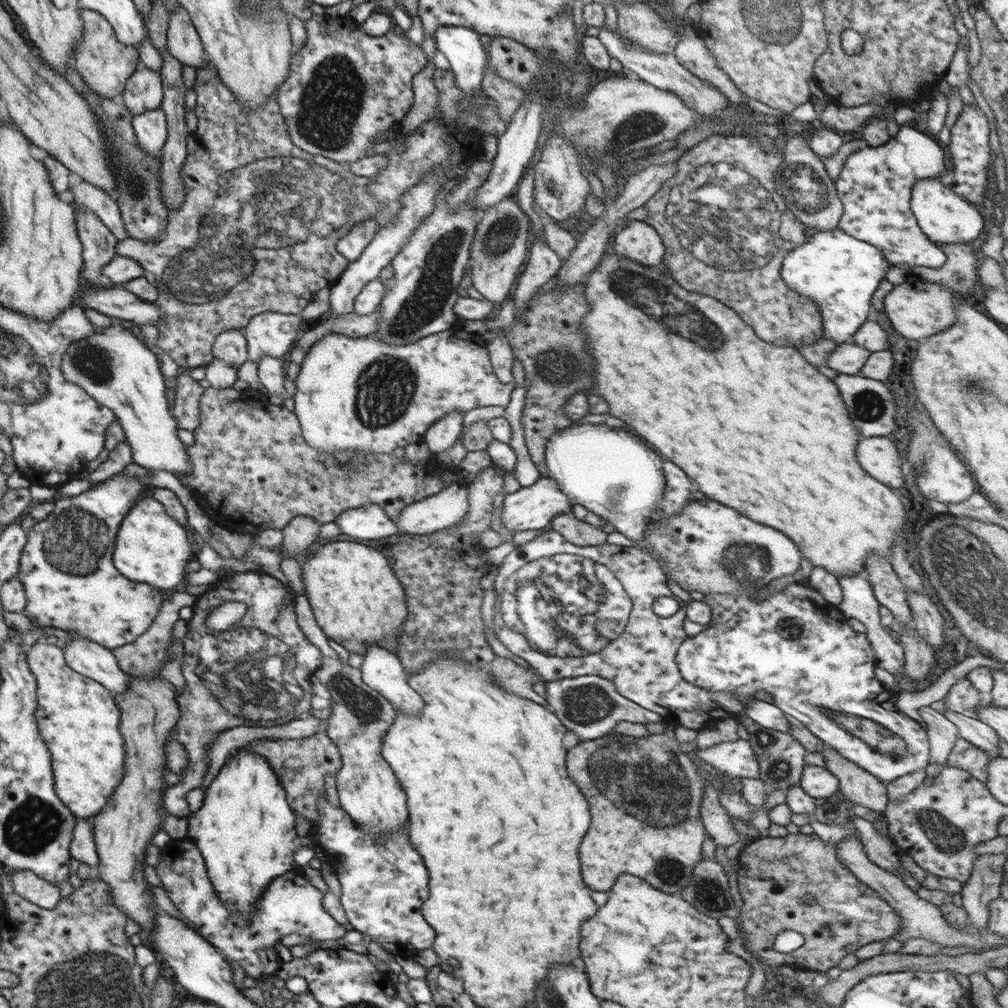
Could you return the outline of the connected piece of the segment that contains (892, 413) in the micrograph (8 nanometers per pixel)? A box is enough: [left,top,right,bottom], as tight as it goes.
[832,373,899,437]

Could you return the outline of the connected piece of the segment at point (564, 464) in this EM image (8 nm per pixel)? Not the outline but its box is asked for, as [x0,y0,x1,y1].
[544,424,666,547]

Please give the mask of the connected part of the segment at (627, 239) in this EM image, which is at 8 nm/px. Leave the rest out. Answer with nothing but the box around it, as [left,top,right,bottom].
[612,220,665,266]

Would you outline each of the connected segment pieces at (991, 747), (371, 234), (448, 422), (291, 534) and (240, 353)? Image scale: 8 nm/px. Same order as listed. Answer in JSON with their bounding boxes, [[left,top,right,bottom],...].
[[944,709,1000,758],[337,219,378,263],[423,412,466,457],[281,516,321,558],[214,328,248,368]]

